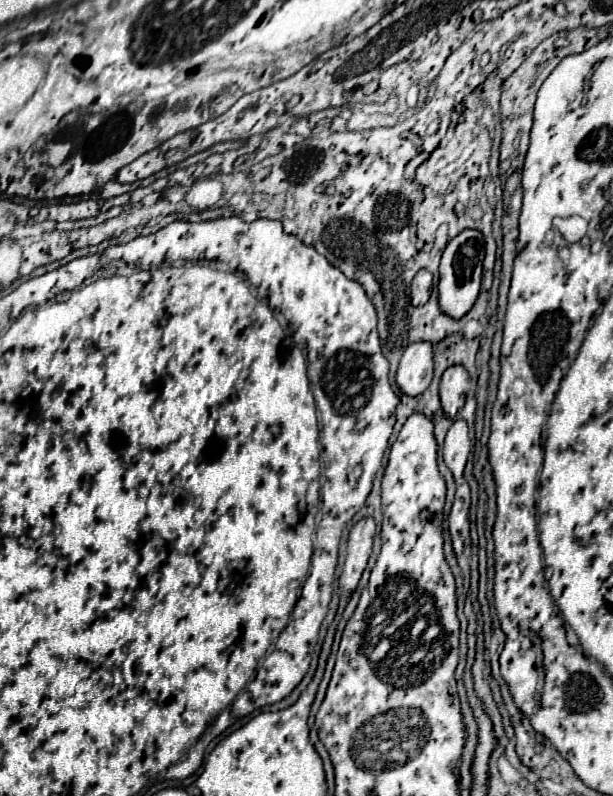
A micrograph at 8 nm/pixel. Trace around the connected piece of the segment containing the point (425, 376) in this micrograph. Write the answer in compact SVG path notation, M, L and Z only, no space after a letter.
M414 342L410 344L400 360L396 382L408 396L422 394L432 380L432 344Z

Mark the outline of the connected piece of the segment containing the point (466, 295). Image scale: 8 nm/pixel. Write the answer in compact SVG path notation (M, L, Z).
M466 228L462 230L456 238L452 238L442 254L442 262L440 262L440 282L438 282L438 302L440 302L440 308L442 312L458 318L458 316L464 316L478 292L480 292L480 280L482 280L482 260L484 260L484 236L480 230L474 230L474 228Z

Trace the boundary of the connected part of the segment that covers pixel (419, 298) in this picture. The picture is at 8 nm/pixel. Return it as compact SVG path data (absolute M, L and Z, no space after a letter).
M420 270L414 280L412 280L412 304L414 306L424 306L430 298L430 288L432 288L432 274L428 270Z

